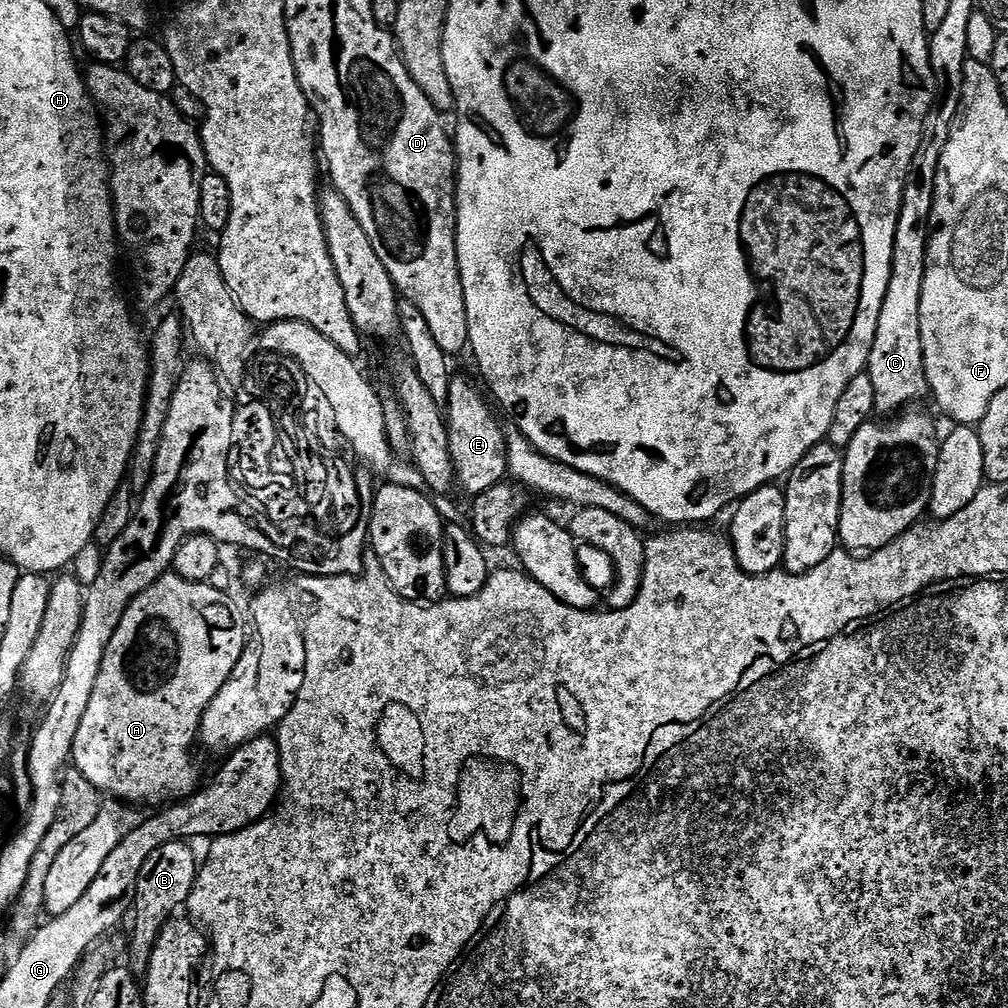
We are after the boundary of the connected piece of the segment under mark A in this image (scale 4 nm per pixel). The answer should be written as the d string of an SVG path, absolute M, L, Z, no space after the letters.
M165 574L158 582L154 582L154 586L150 586L150 590L146 590L142 594L138 594L138 598L126 610L126 614L122 614L122 622L118 622L118 630L114 630L114 638L110 638L110 646L106 650L106 658L102 658L102 674L98 674L98 683L94 686L94 695L90 697L90 706L86 710L86 714L82 717L82 726L78 726L78 738L74 738L74 750L72 751L71 763L74 765L75 771L80 772L88 781L96 787L102 794L110 795L120 802L127 802L133 806L145 806L144 804L156 804L152 806L160 806L165 802L179 802L192 795L201 787L200 772L192 765L192 743L195 745L198 740L198 733L200 730L200 719L204 717L204 711L210 706L210 702L218 694L218 690L222 690L222 686L230 678L230 674L234 670L234 666L242 658L244 653L244 646L246 643L246 616L240 613L240 608L231 600L230 597L224 596L220 600L218 593L212 589L211 583L205 582L199 584L198 582L186 582L181 576L175 574Z

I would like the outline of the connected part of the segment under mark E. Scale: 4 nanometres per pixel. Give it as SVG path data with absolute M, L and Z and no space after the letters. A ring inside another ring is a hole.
M453 375L446 405L450 454L456 471L456 484L464 487L472 498L505 483L509 475L508 440L504 437L504 428L499 418L492 413L493 405L486 399L485 393L481 392L466 377Z

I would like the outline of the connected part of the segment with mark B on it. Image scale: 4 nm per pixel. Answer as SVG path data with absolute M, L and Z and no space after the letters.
M185 841L160 846L143 862L141 873L138 874L134 903L136 921L132 924L132 937L129 935L126 940L126 964L134 970L137 977L143 978L148 975L150 956L160 932L175 915L174 910L178 907L181 909L187 903L197 871L197 860Z

